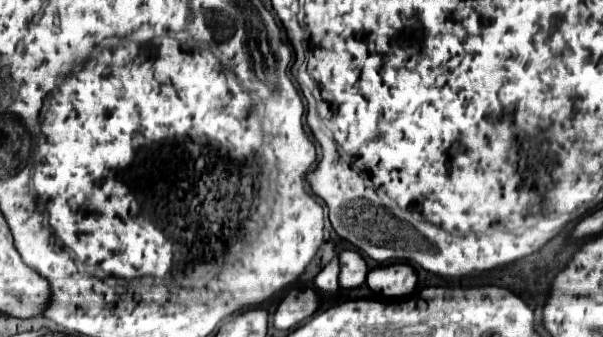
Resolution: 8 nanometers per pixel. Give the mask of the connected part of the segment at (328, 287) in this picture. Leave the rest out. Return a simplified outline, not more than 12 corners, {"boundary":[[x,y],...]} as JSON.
{"boundary":[[334,257],[314,279],[322,293],[338,291],[338,259]]}

